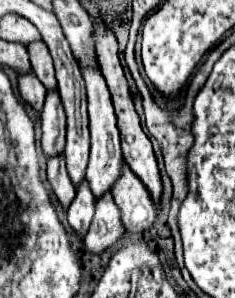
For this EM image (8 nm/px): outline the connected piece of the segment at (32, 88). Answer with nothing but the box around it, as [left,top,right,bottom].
[19,70,47,112]

